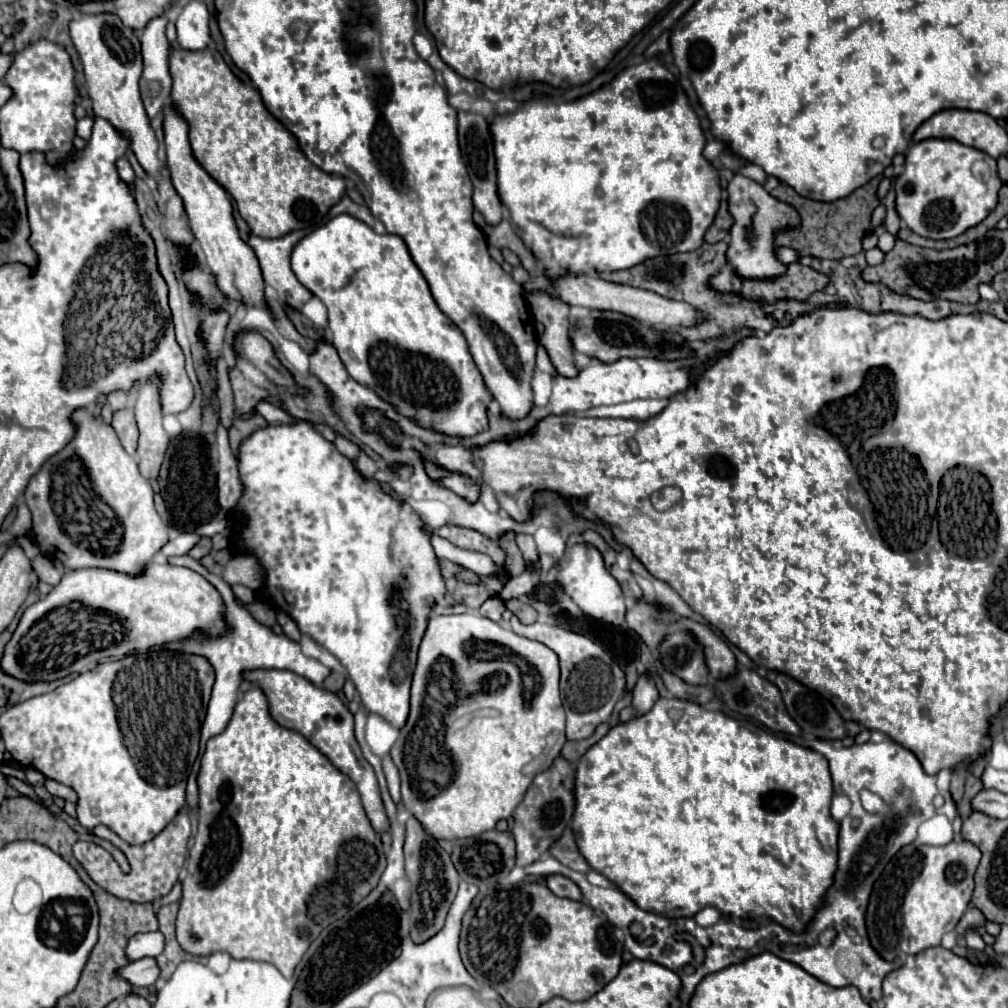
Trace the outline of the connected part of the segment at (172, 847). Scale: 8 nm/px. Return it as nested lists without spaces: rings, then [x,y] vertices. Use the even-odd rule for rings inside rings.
[[[179,812],[175,816],[175,820],[161,834],[157,834],[153,840],[149,840],[149,842],[145,842],[141,846],[133,846],[133,844],[123,842],[107,826],[97,826],[93,832],[99,838],[105,838],[111,844],[115,844],[127,856],[127,860],[131,864],[131,872],[123,874],[119,864],[113,860],[111,854],[107,854],[105,848],[97,846],[93,842],[77,842],[73,846],[73,854],[85,866],[87,874],[101,888],[105,888],[107,892],[111,892],[111,894],[115,894],[119,898],[125,898],[125,900],[131,900],[131,902],[153,902],[155,898],[161,898],[161,896],[169,894],[169,890],[177,882],[179,870],[181,870],[181,866],[185,862],[185,854],[187,854],[187,842],[189,842],[189,836],[191,836],[191,824],[189,824],[189,816]]]

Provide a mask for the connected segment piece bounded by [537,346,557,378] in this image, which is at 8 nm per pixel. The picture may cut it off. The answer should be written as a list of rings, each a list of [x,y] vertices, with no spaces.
[[[539,346],[539,350],[537,350],[537,368],[539,368],[541,372],[549,374],[551,378],[557,376],[557,370],[553,368],[553,364],[551,364],[551,360],[549,360],[549,356],[547,356],[547,352],[545,352],[543,346]]]

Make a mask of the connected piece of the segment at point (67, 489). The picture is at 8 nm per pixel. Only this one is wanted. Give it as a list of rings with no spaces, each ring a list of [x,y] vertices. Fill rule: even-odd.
[[[77,408],[73,410],[71,414],[71,422],[75,426],[75,436],[73,440],[57,454],[53,454],[53,458],[49,458],[41,470],[29,480],[27,488],[25,488],[25,500],[27,500],[27,506],[31,510],[31,516],[33,516],[33,540],[37,542],[41,554],[45,556],[53,556],[57,560],[61,560],[65,564],[65,568],[109,568],[109,570],[117,570],[117,572],[123,572],[123,574],[139,574],[147,562],[151,562],[151,558],[161,550],[161,546],[169,540],[167,536],[167,526],[165,522],[159,518],[157,510],[155,510],[155,504],[153,504],[153,488],[151,484],[141,476],[139,472],[139,466],[137,466],[137,460],[133,456],[129,456],[125,452],[125,448],[121,446],[115,430],[111,428],[111,424],[105,424],[101,416],[93,416],[87,408]]]

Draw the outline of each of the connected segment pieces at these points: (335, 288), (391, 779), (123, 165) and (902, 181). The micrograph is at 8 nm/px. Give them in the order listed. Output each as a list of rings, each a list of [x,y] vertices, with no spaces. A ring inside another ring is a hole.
[[[341,214],[295,246],[291,266],[297,280],[325,304],[329,312],[329,340],[339,352],[347,372],[359,384],[369,386],[379,398],[397,408],[401,416],[433,432],[465,438],[489,428],[487,408],[491,398],[469,354],[465,336],[435,304],[425,278],[399,236],[381,236],[365,222]]]
[[[389,754],[383,756],[383,772],[385,772],[385,778],[387,778],[387,784],[389,784],[389,792],[391,792],[391,798],[395,802],[401,800],[401,794],[399,794],[399,774],[397,774],[397,768],[391,760]]]
[[[127,158],[117,160],[117,174],[119,174],[121,182],[125,182],[131,190],[135,190],[135,172],[133,172],[131,164],[127,162]]]
[[[929,138],[913,144],[907,152],[905,168],[895,182],[897,212],[901,220],[923,238],[955,238],[987,218],[997,204],[997,192],[1001,186],[1003,182],[997,176],[997,162],[989,158],[989,154],[953,140]],[[977,160],[987,162],[991,172],[987,180],[973,174],[971,168]]]

